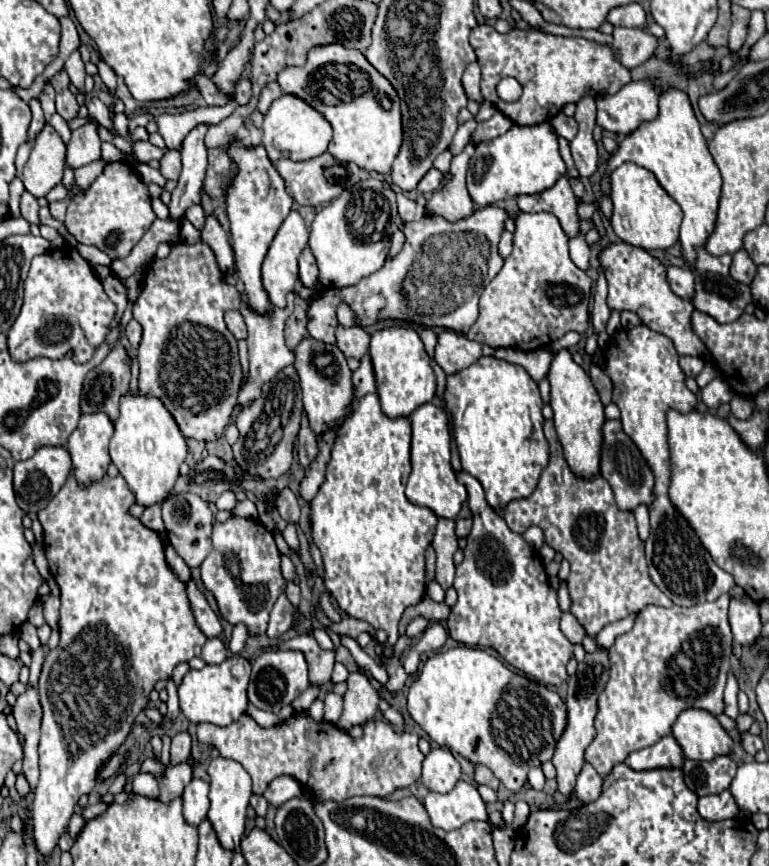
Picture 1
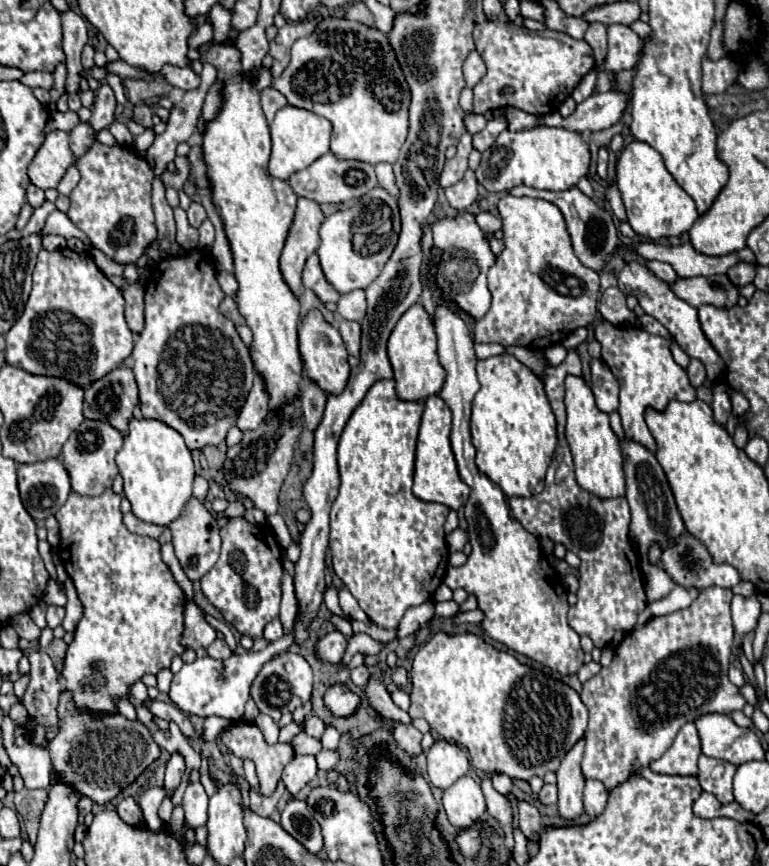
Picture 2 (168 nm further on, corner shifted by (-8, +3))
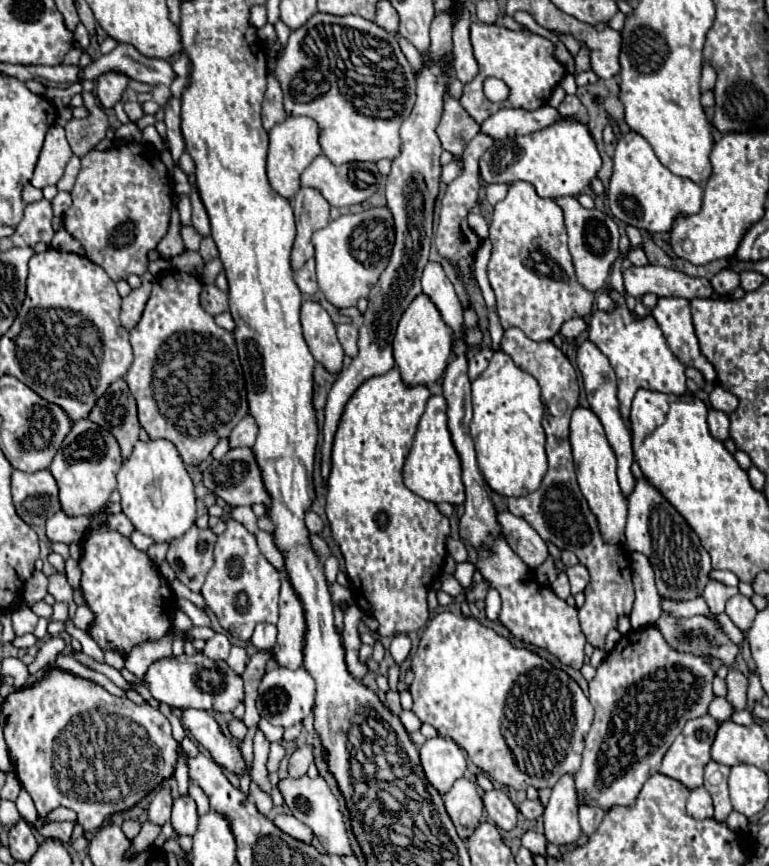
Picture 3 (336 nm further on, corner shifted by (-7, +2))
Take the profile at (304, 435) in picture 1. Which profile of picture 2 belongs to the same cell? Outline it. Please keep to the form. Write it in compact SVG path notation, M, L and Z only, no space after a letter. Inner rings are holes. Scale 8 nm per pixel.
M304 379L300 387L300 405L304 413L304 425L306 429L314 431L324 415L324 405L326 405L326 393L316 387L316 383Z

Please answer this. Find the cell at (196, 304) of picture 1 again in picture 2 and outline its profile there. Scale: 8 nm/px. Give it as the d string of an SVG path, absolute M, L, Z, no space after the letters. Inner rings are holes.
M192 249L184 255L188 257L166 257L152 269L146 283L146 327L134 345L132 357L134 375L140 387L142 415L160 419L176 429L186 439L188 449L202 449L206 445L222 443L228 429L236 423L252 387L254 363L234 323L218 311L226 293L216 281L212 257L208 255L208 259L204 259L206 253L200 249Z

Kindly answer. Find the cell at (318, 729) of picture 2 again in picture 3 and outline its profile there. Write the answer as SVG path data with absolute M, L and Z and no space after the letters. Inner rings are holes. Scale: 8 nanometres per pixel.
M301 746L289 758L289 776L299 778L307 774L307 768L313 764L313 752L309 746Z

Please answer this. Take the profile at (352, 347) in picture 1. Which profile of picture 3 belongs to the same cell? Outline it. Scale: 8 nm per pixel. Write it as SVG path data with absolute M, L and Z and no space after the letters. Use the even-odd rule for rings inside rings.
M339 324L337 336L339 336L339 342L341 342L345 354L353 358L357 354L357 328L353 324Z

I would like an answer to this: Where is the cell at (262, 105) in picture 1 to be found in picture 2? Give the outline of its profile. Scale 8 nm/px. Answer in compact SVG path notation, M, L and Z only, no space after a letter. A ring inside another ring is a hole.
M264 89L260 95L262 95L262 109L264 109L264 115L266 115L268 123L272 123L276 111L282 109L284 105L288 105L288 101L286 101L286 97L284 97L280 91L276 91L276 89Z

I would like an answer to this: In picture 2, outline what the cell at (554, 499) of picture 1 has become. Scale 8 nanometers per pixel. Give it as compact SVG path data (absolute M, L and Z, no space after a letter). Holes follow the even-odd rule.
M570 351L562 365L548 365L544 375L544 389L558 421L558 447L546 473L546 487L536 497L512 497L508 503L512 515L524 525L526 531L536 537L546 535L554 543L562 543L566 549L582 559L582 569L578 569L578 601L568 611L568 625L578 635L588 635L594 645L602 649L612 641L618 629L634 627L636 615L646 607L646 591L642 585L640 559L630 541L630 509L626 499L600 499L576 483L572 455L564 437L564 377L568 373L580 375L580 357L576 351ZM560 463L566 463L570 467L570 473L560 485L556 485L554 477ZM622 565L624 571L620 571Z

